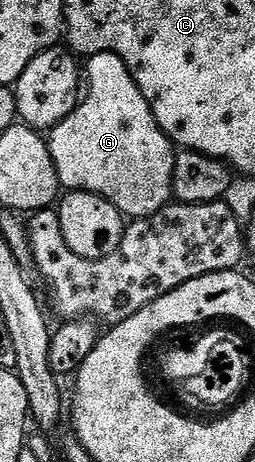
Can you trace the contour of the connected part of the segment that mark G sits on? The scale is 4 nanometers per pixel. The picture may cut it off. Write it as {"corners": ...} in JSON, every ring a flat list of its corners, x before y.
{"corners":[[102,52,86,61,85,95,62,122,50,129,49,143,59,182,64,189,97,194,117,206,117,210,127,218,152,216,172,203,176,145,161,130,149,102,145,102,145,94,141,94,133,74,117,54]]}

